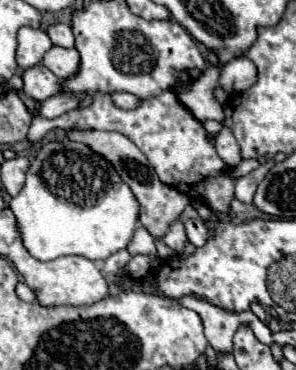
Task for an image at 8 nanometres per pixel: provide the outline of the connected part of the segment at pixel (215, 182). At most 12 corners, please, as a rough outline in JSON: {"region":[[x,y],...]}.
{"region":[[97,92],[53,128],[121,132],[163,184],[229,212],[235,182],[203,124],[163,92],[135,110]]}

